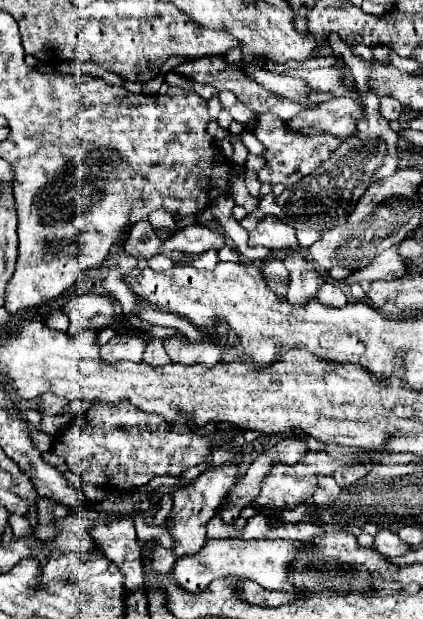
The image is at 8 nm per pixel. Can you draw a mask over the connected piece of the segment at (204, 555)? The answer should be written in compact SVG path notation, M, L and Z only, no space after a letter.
M212 539L208 541L196 555L184 555L184 559L178 559L174 563L174 579L184 587L184 591L200 593L204 591L214 579L224 577L246 577L250 581L256 581L258 585L270 589L270 591L286 591L286 593L306 593L306 589L298 589L288 583L288 577L294 573L296 555L300 551L314 551L314 543L304 541L284 541L284 539Z

